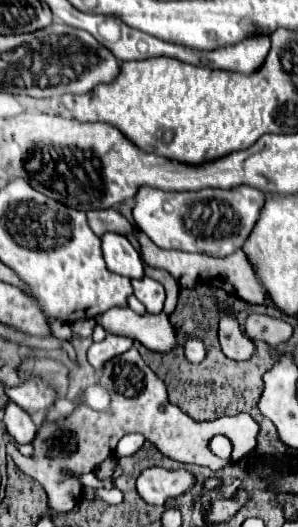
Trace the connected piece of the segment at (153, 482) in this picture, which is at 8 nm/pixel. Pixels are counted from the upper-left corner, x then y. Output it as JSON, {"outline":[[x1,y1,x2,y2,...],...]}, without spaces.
{"outline":[[151,467,137,478,137,490,149,504,165,504,167,498,177,498,193,486,193,476,185,469,167,470]]}

